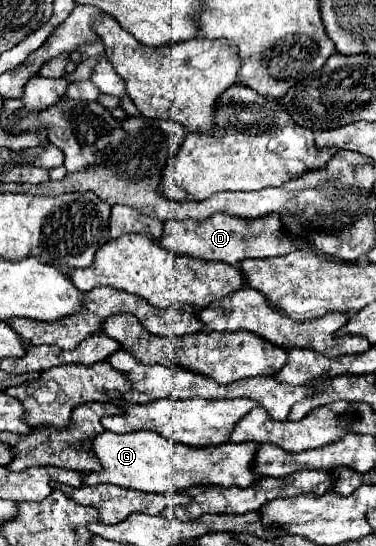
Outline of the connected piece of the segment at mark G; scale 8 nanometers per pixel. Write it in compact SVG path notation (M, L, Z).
M139 430L131 434L101 432L93 436L91 450L101 464L101 472L87 472L83 476L85 484L115 484L139 492L165 494L171 490L187 490L191 486L249 486L261 476L253 472L253 456L257 444L217 444L209 448L191 448L181 442L167 440L161 434Z

